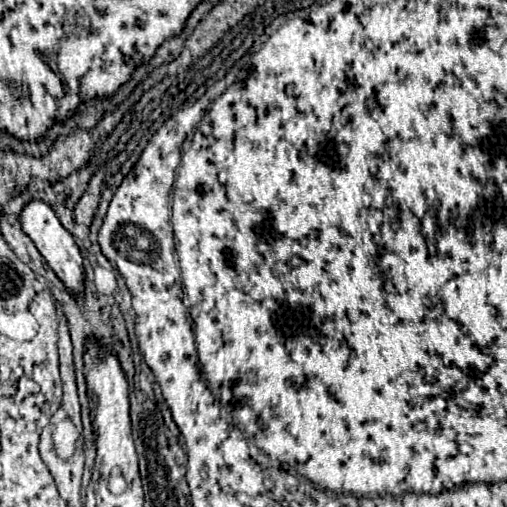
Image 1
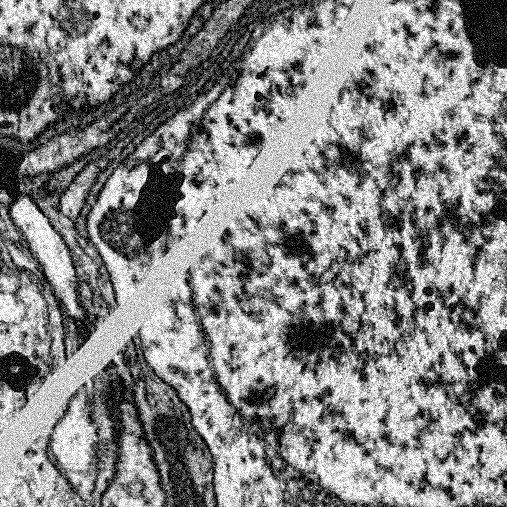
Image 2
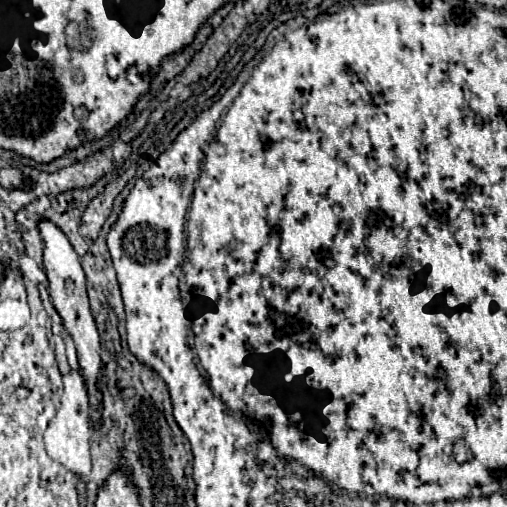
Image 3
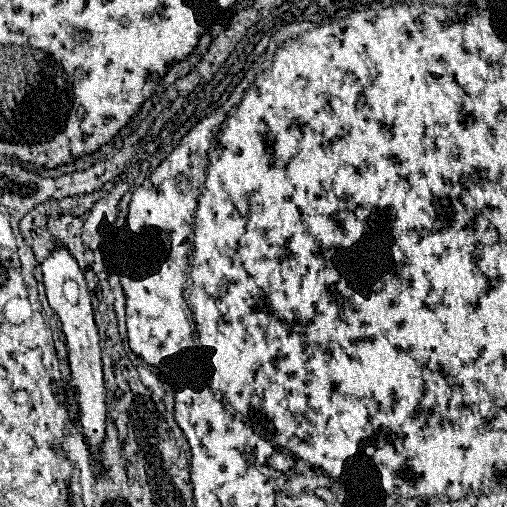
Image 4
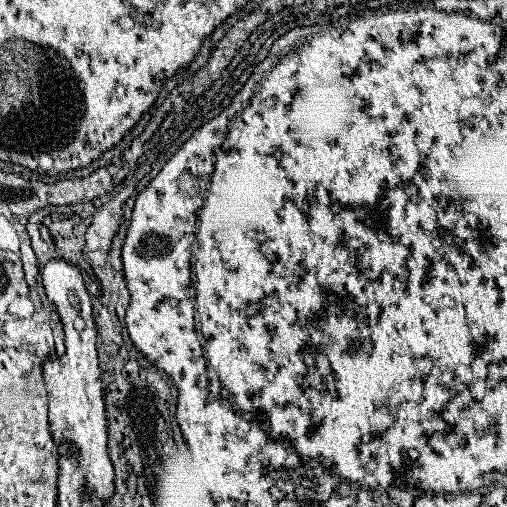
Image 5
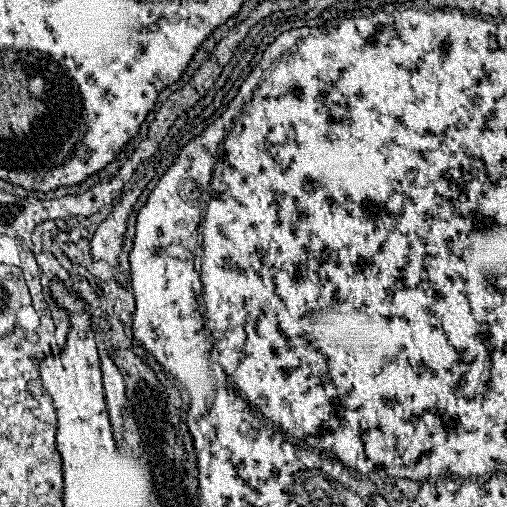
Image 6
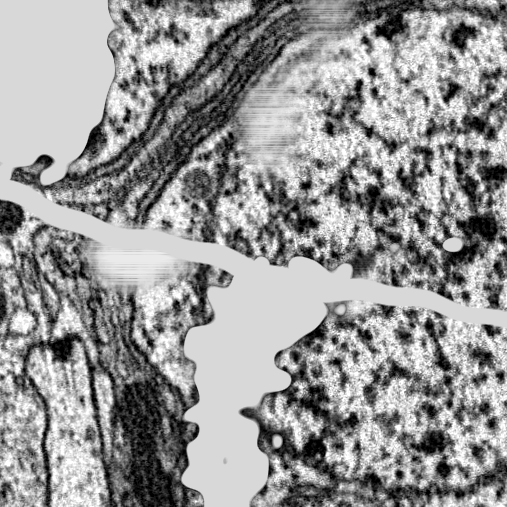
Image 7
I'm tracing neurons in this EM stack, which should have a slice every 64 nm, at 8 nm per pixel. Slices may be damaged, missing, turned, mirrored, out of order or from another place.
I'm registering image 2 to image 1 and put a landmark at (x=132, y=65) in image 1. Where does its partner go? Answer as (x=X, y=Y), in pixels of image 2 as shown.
(x=126, y=66)

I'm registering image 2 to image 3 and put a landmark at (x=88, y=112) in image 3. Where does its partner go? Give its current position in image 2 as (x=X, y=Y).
(x=78, y=97)

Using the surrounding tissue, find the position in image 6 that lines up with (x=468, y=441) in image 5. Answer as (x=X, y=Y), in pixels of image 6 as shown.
(x=477, y=431)

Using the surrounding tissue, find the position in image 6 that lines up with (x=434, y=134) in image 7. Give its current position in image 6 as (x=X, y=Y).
(x=426, y=140)

